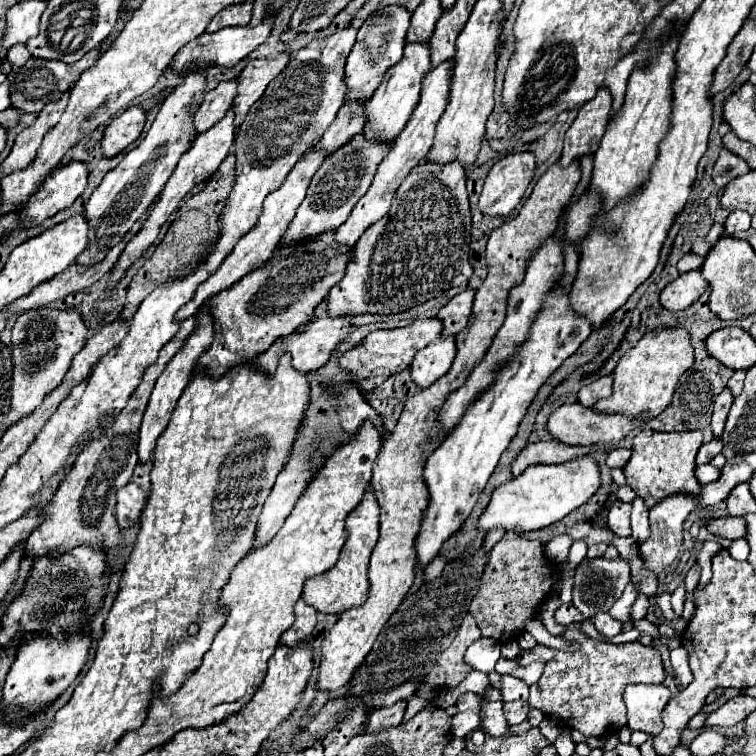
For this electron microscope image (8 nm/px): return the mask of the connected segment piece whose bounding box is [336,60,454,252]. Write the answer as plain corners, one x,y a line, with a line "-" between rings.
444,60
442,64
434,66
422,80
422,92
420,92
420,100
418,100
418,106
414,108
406,128
400,132
400,136
394,140
394,146
392,150
388,152
388,156
380,162
378,166
378,172
372,180
372,186
370,190
366,192
366,196
360,198
360,202
354,206
350,218
336,230
336,240
340,242
340,252
346,252
350,250
358,238
362,236
362,232
378,222
378,218
386,216
388,210
390,210
390,204
392,204
392,198
396,194
396,190
400,188
402,180
410,174
412,168
416,168
424,158
426,154
430,152
430,146
432,146
432,140
434,140
434,126
438,124
438,118
442,116
442,110
446,110
448,106
448,100
450,100
450,86
452,86
452,68
454,68
454,60

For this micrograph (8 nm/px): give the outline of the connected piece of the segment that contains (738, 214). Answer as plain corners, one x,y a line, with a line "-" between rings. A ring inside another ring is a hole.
736,210
736,212
730,212
728,220
726,220
726,232
728,234
736,234
736,232
742,232
742,230
748,230
750,228
750,214
742,212
742,210

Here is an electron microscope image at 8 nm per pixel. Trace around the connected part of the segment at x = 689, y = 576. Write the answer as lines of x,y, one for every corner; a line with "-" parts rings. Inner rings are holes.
694,564
694,566
687,572
684,579
684,585
687,592
691,592
697,587
700,580
700,574
701,568
698,564

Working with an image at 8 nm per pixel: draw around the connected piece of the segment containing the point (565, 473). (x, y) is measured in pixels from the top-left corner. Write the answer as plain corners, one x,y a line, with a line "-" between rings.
592,454
554,466
530,466
524,470
522,476
500,484
492,492
492,498
478,520
478,532
498,528
504,528
506,532
510,530
526,532
550,526
562,520
574,508
582,506
598,490
598,486
600,486
600,472
598,462
594,460

